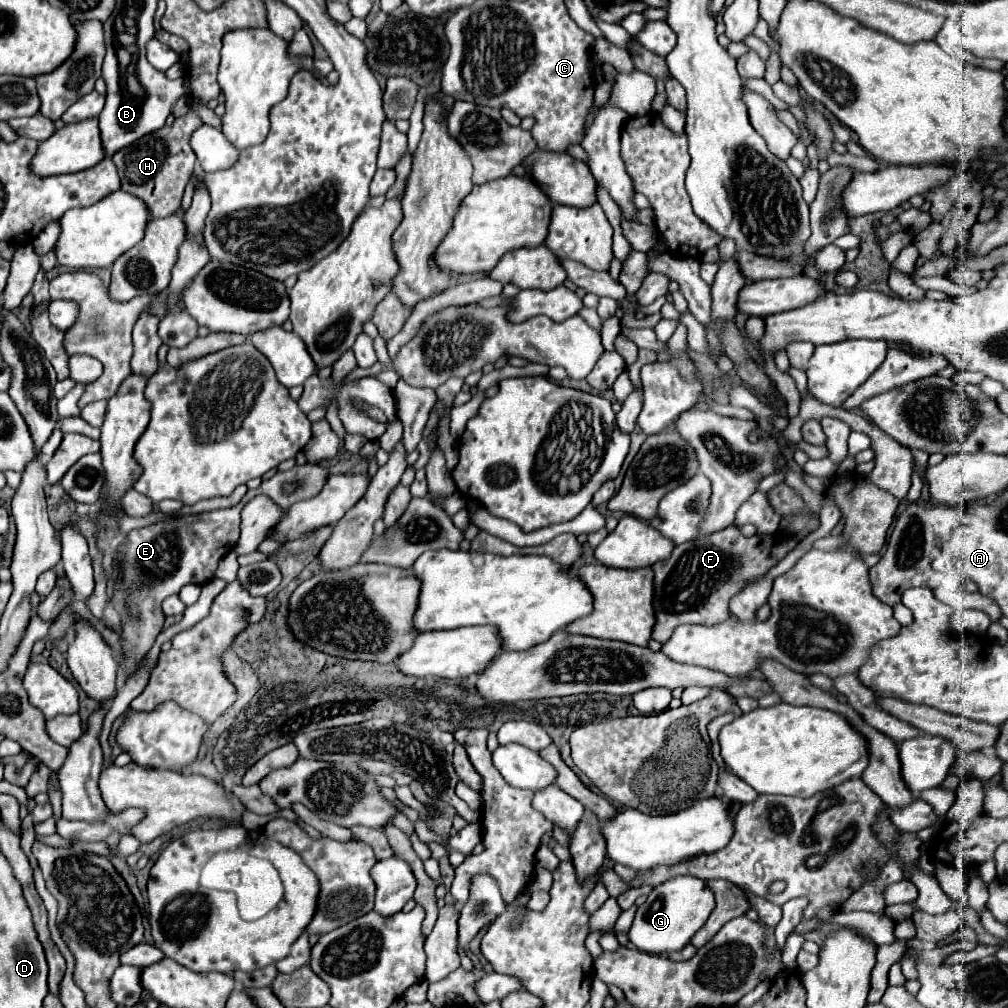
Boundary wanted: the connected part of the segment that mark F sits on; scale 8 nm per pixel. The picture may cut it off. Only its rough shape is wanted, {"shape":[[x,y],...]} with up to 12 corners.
{"shape":[[729,526],[655,570],[653,640],[731,618],[729,600],[801,542]]}

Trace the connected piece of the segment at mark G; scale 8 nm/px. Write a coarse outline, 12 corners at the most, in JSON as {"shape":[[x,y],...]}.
{"shape":[[675,876],[637,908],[629,940],[649,954],[689,944],[715,908],[707,882]]}

